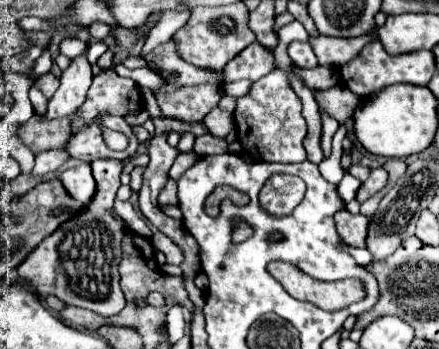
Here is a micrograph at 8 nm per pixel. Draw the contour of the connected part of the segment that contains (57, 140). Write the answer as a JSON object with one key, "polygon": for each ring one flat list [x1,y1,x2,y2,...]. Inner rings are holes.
{"polygon":[[34,115,30,121,24,123,24,129,18,133,18,137,34,151,40,153,44,149,64,149,66,141,72,135,72,117,48,121,40,115]]}

